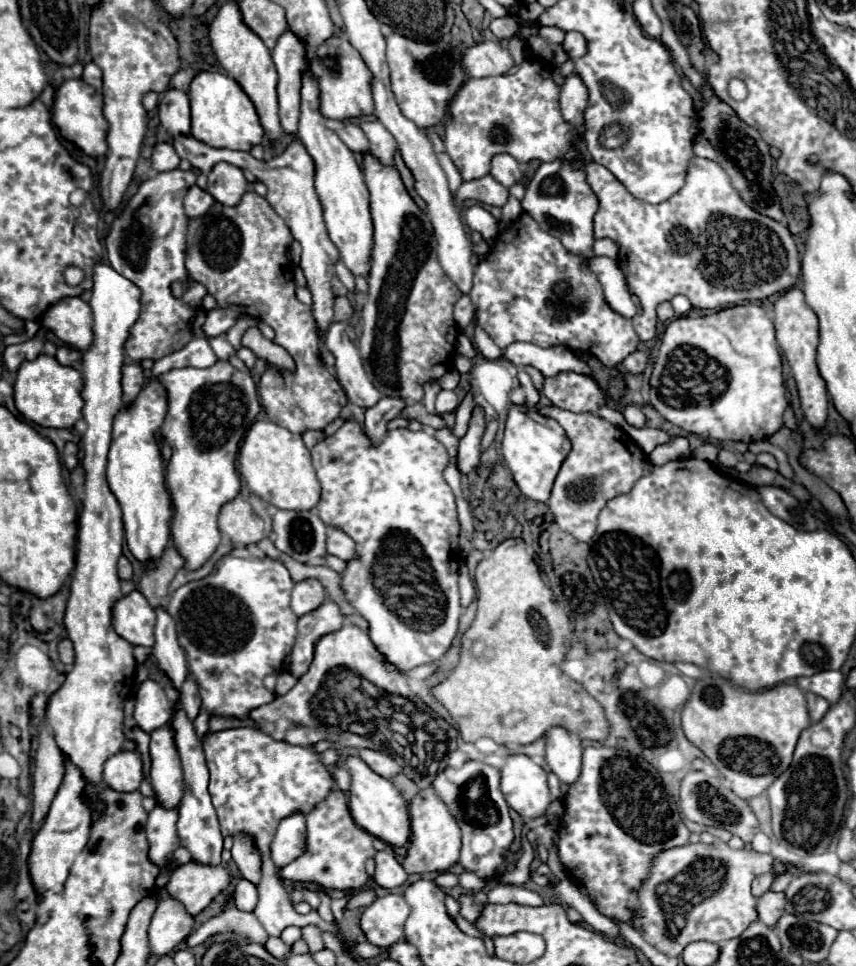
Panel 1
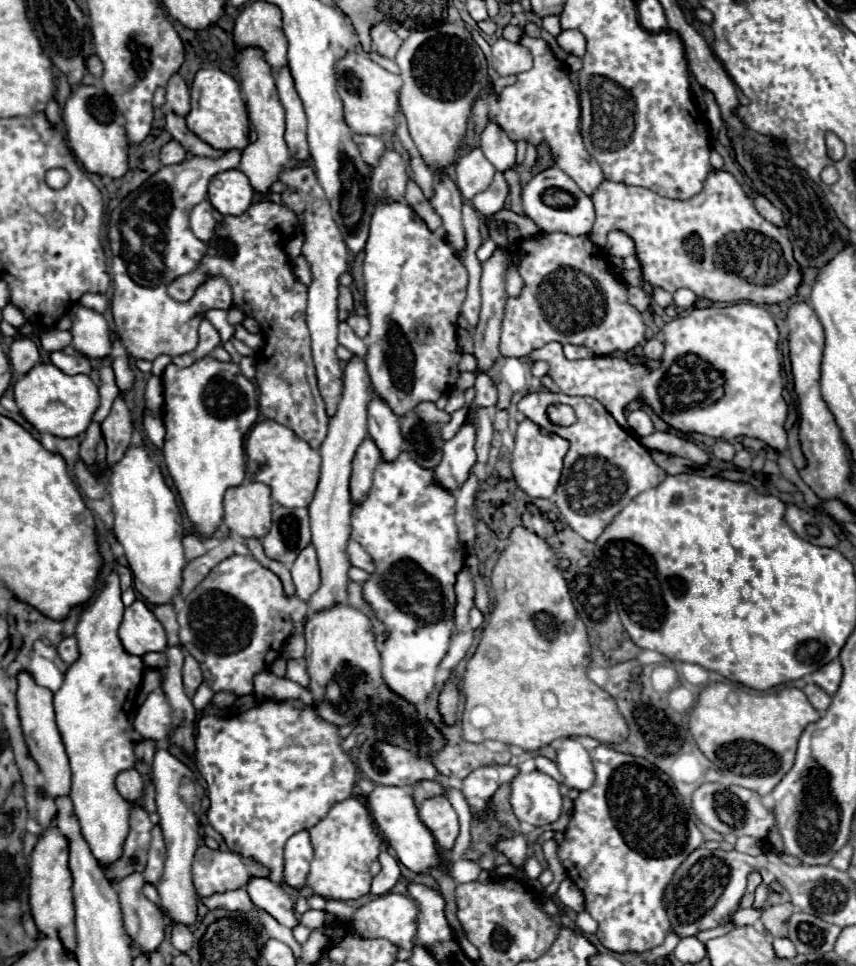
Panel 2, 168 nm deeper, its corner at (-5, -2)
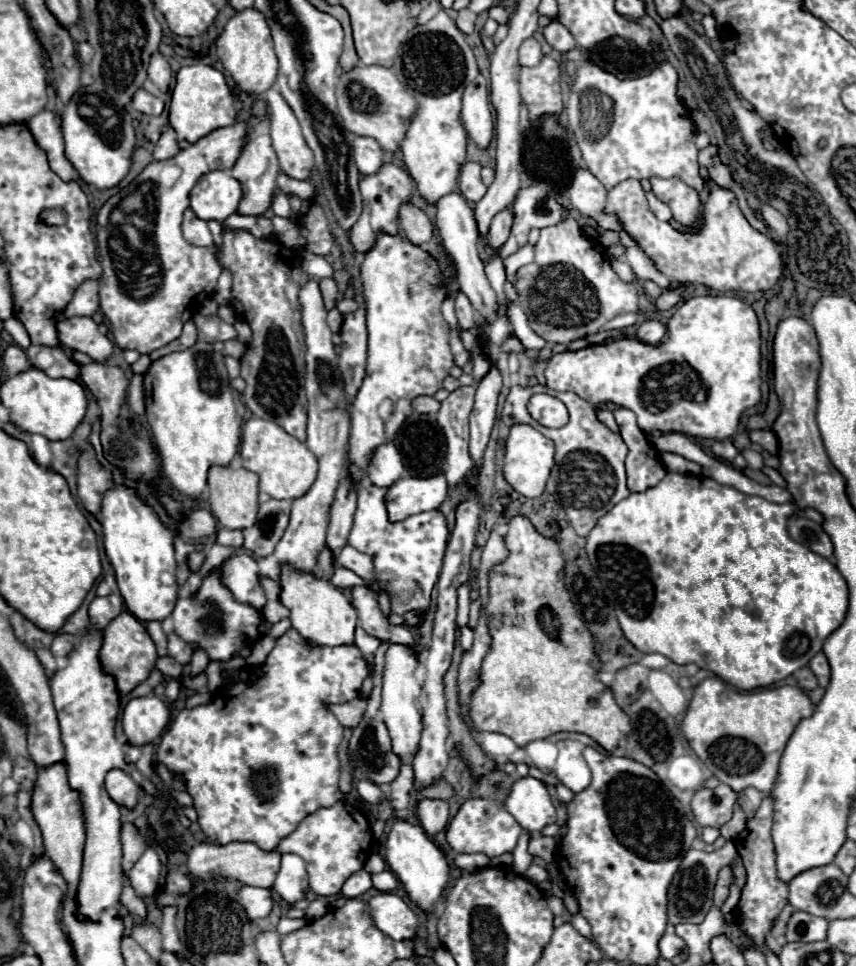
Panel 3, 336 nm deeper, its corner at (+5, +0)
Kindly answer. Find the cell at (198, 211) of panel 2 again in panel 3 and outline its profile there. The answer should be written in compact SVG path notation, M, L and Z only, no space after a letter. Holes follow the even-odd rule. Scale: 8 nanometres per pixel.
M190 208L184 212L182 232L184 238L194 246L212 246L212 234L208 230L208 224L204 220L198 220Z

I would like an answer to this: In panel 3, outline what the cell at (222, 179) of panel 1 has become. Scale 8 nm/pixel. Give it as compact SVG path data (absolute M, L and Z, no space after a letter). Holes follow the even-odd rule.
M212 170L204 174L190 190L190 210L200 220L222 222L238 210L242 186L228 170Z

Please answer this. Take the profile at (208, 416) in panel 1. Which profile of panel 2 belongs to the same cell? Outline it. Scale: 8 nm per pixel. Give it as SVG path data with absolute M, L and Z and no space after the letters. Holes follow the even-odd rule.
M206 356L194 362L188 368L178 368L170 364L162 374L164 384L164 458L168 472L174 480L174 486L180 494L192 532L200 538L210 538L222 522L222 498L224 492L232 486L240 486L246 472L244 462L244 436L258 418L258 400L254 384L240 372L240 366L234 362L220 362L212 356Z

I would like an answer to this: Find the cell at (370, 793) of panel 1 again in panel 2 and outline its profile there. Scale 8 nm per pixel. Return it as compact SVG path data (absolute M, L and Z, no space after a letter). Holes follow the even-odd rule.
M376 784L374 790L368 794L366 798L368 810L372 812L372 820L376 824L376 830L386 838L386 842L396 850L398 860L418 872L418 874L428 874L428 870L432 866L438 864L438 850L436 850L436 842L434 836L428 832L428 828L420 822L418 818L418 810L416 804L412 800L412 796L400 788L400 786L384 786L384 784Z

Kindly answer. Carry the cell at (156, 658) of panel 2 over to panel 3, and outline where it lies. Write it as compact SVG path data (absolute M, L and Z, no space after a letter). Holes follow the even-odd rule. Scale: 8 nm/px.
M170 656L158 658L156 668L158 668L164 676L170 676L170 678L178 678L178 676L182 674L182 666L178 666L178 662L174 662L174 658L170 658Z

